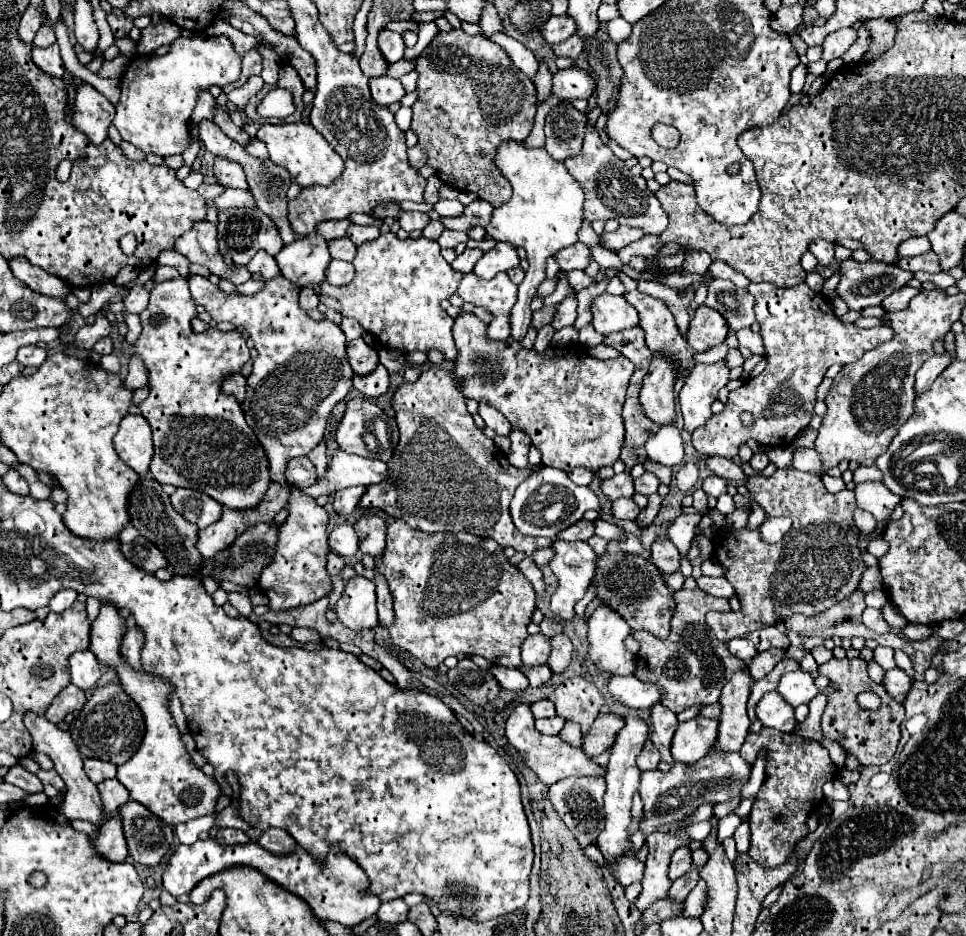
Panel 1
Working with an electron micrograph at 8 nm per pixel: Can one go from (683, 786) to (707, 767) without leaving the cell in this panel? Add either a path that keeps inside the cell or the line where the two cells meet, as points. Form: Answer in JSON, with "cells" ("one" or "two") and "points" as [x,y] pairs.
{"cells":"one","points":[[696,776]]}

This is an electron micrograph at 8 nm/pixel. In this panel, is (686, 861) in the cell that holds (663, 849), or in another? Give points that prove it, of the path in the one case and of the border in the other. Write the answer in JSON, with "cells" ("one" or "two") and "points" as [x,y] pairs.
{"cells":"two","points":[[671,881],[668,878],[668,868],[671,862],[672,854],[674,854],[674,852],[678,848],[688,845]]}

